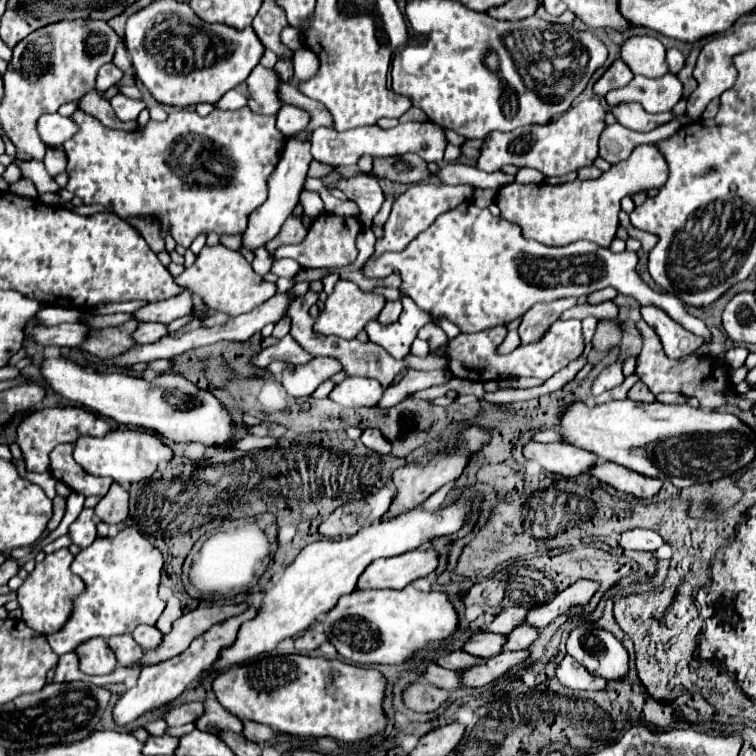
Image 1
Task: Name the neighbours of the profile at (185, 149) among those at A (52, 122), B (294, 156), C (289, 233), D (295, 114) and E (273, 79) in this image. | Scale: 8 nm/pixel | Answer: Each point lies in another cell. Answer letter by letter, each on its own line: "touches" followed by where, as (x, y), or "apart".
A: touches (76, 130)
B: touches (267, 189)
C: apart
D: touches (279, 128)
E: touches (259, 113)

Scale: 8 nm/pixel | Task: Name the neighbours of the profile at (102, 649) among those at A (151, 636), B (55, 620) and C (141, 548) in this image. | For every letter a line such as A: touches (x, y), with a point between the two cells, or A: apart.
A: apart
B: apart
C: touches (89, 639)

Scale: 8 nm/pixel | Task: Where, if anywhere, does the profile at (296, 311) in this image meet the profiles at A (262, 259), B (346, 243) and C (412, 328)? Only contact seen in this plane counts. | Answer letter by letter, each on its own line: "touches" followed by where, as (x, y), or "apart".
A: apart
B: apart
C: touches (388, 351)

